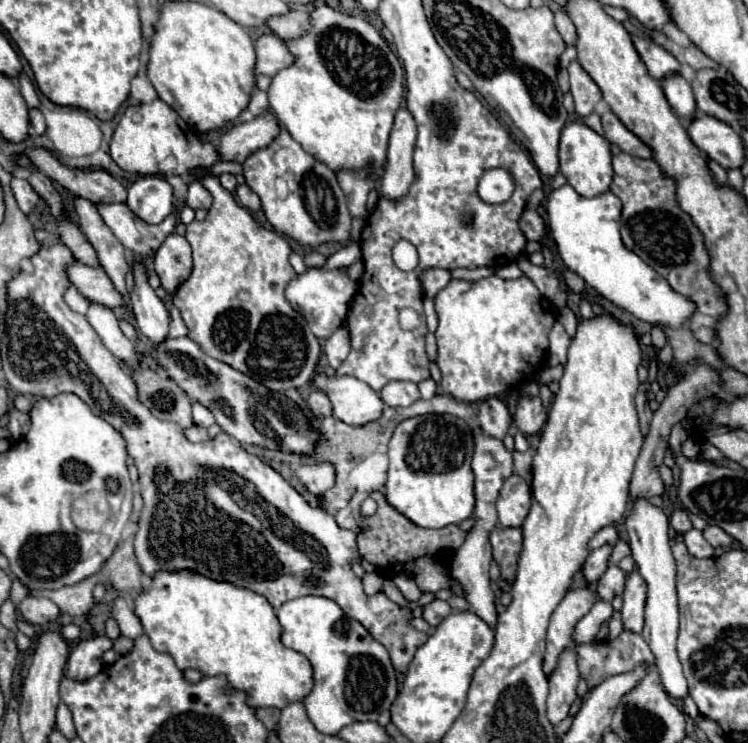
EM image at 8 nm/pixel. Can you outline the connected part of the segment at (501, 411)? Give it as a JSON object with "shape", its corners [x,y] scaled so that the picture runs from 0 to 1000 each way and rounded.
{"shape":[[[655,533],[644,538],[639,552],[639,571],[647,584],[671,592],[679,584],[679,573],[684,571],[679,544],[668,533]]]}

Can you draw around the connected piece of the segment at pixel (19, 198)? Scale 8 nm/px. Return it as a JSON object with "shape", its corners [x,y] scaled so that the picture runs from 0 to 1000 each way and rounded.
{"shape":[[[16,237],[16,258],[21,264],[21,272],[27,277],[27,283],[32,288],[40,288],[45,283],[45,277],[53,272],[53,264],[43,256],[43,250],[32,242],[32,240],[24,240],[24,237]]]}

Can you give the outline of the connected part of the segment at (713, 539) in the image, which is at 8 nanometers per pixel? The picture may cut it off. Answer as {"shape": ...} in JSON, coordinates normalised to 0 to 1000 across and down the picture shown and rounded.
{"shape":[[[947,705],[944,711],[941,711],[941,724],[947,727],[947,732],[949,735],[965,735],[965,738],[976,738],[979,735],[979,724],[965,713],[965,711],[960,711],[960,708],[955,708],[955,705]]]}

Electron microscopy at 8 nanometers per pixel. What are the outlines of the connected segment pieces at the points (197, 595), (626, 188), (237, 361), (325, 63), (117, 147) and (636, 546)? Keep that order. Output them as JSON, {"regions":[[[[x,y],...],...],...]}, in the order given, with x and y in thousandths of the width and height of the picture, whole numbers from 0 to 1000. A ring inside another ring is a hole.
{"regions":[[[[214,767],[203,775],[201,791],[176,805],[176,813],[179,826],[187,832],[193,851],[211,878],[225,878],[241,902],[265,899],[273,910],[302,907],[313,926],[332,931],[334,950],[380,953],[393,942],[404,942],[417,926],[414,891],[401,878],[385,875],[377,867],[377,843],[366,826],[366,818],[350,799],[337,797],[334,791],[321,791],[310,783],[281,781],[259,767]]],[[[829,205],[818,213],[821,242],[816,256],[832,269],[832,326],[840,336],[856,345],[869,361],[874,361],[901,393],[917,398],[930,409],[930,417],[957,428],[971,417],[960,385],[947,371],[947,342],[939,326],[936,310],[928,304],[920,288],[914,288],[901,264],[901,245],[885,237],[874,215],[861,215]]],[[[278,234],[278,237],[270,242],[270,248],[273,248],[273,253],[283,261],[283,277],[281,277],[278,291],[275,291],[273,296],[259,296],[259,299],[254,299],[254,301],[249,304],[249,320],[251,320],[251,326],[254,326],[254,331],[257,331],[259,361],[257,361],[254,374],[251,374],[251,377],[235,390],[235,396],[233,396],[233,412],[241,417],[243,431],[249,433],[249,439],[251,439],[251,444],[254,444],[251,452],[254,452],[259,460],[265,460],[265,463],[270,466],[270,471],[273,471],[278,479],[307,490],[310,495],[316,495],[316,498],[321,498],[324,503],[340,509],[342,514],[348,514],[350,520],[356,520],[356,522],[364,525],[364,528],[380,528],[380,525],[385,525],[385,522],[401,522],[401,520],[406,520],[409,514],[417,511],[420,493],[425,490],[425,482],[428,482],[428,463],[425,463],[425,455],[420,455],[420,450],[414,450],[414,441],[409,439],[409,431],[406,431],[398,420],[393,420],[390,412],[388,412],[388,409],[382,406],[382,401],[380,401],[380,388],[382,388],[382,382],[388,380],[388,374],[396,371],[393,361],[390,361],[388,353],[385,353],[385,345],[388,345],[388,339],[390,339],[390,336],[388,336],[388,328],[382,326],[382,320],[380,320],[377,315],[369,315],[369,312],[356,310],[356,307],[350,307],[348,301],[342,301],[342,296],[337,293],[334,283],[324,280],[324,277],[316,272],[313,261],[307,261],[305,256],[299,256],[299,253],[294,250],[294,245],[291,245],[289,237],[281,237],[281,234]]],[[[428,3],[414,16],[412,27],[414,40],[406,48],[380,54],[385,70],[393,75],[393,83],[364,102],[358,118],[358,145],[412,207],[436,218],[436,223],[447,231],[495,221],[500,240],[505,240],[516,218],[516,197],[527,153],[535,145],[540,127],[540,92],[519,57],[487,24]]],[[[206,135],[201,140],[171,143],[163,162],[158,164],[150,188],[147,188],[147,210],[150,215],[168,231],[182,231],[190,237],[203,237],[214,231],[214,218],[233,210],[235,226],[233,234],[246,234],[262,223],[283,223],[291,215],[289,197],[283,191],[270,191],[265,180],[249,170],[249,164],[225,145],[217,135]],[[184,159],[190,159],[184,164]]],[[[856,670],[845,678],[845,689],[837,700],[840,713],[840,732],[845,738],[845,751],[856,775],[864,783],[864,824],[861,824],[861,848],[858,859],[866,864],[872,880],[877,883],[877,896],[882,902],[888,929],[901,939],[912,942],[920,934],[917,913],[912,907],[912,896],[904,883],[904,856],[906,856],[906,810],[904,810],[904,754],[896,740],[893,724],[893,694],[885,684],[872,681],[866,673]]]]}

